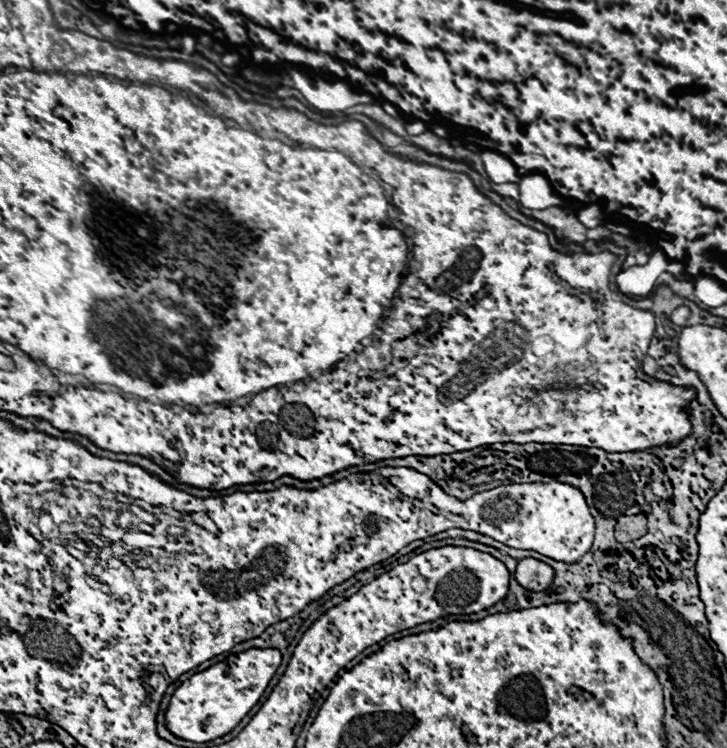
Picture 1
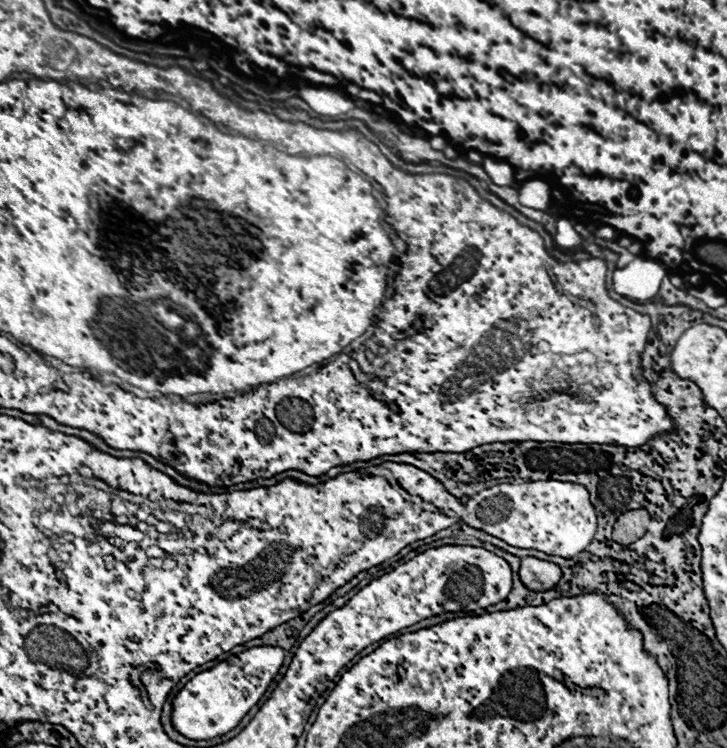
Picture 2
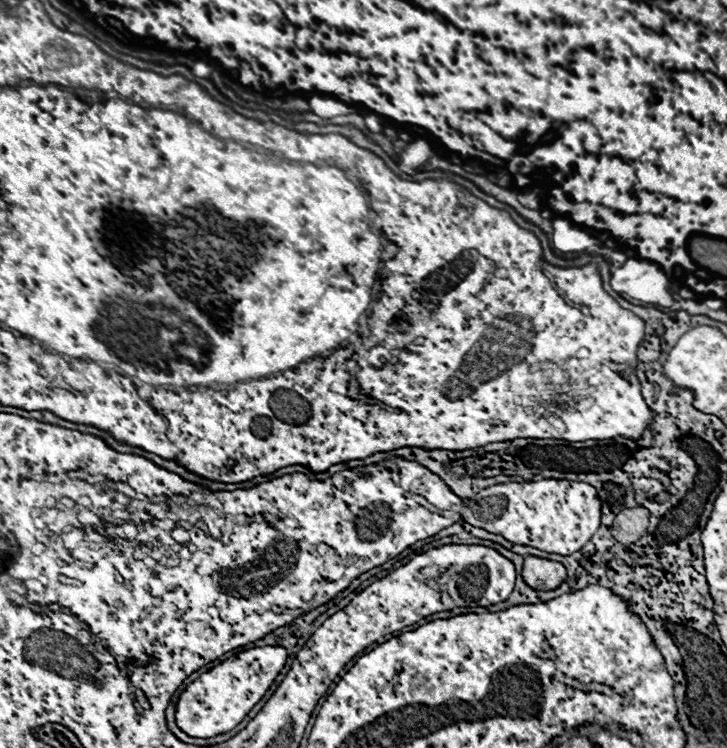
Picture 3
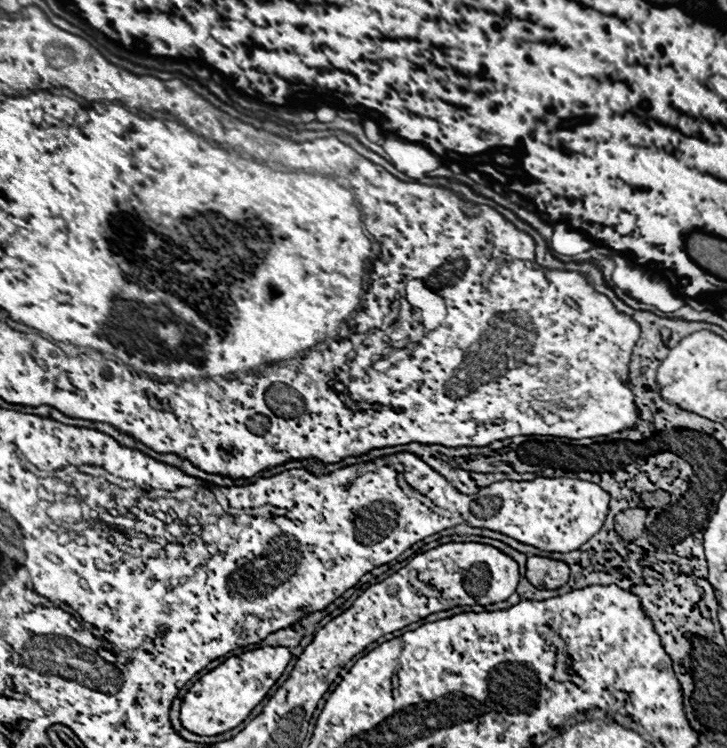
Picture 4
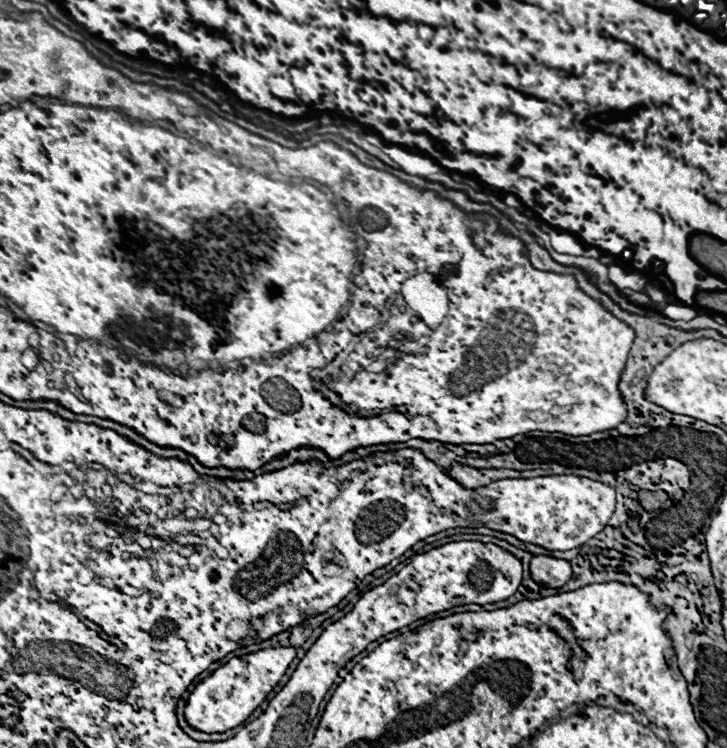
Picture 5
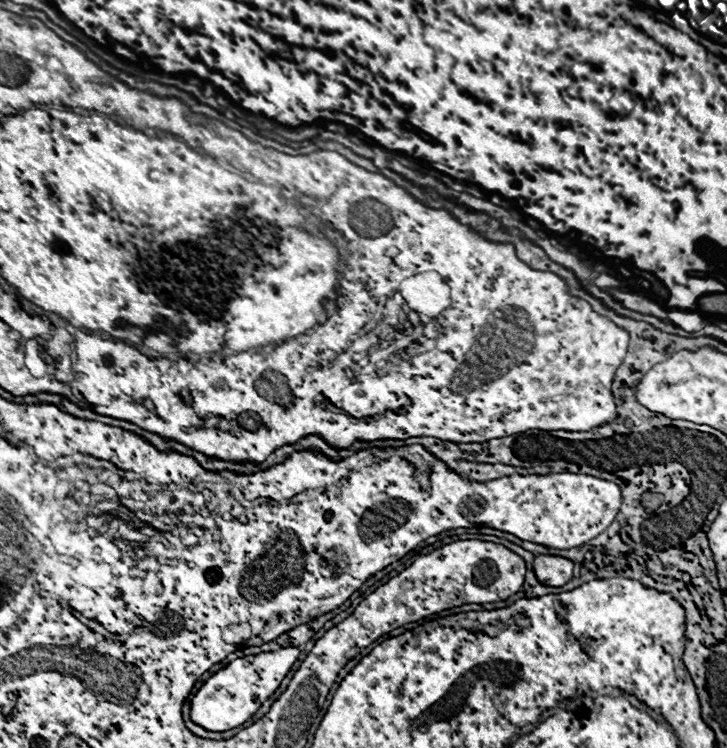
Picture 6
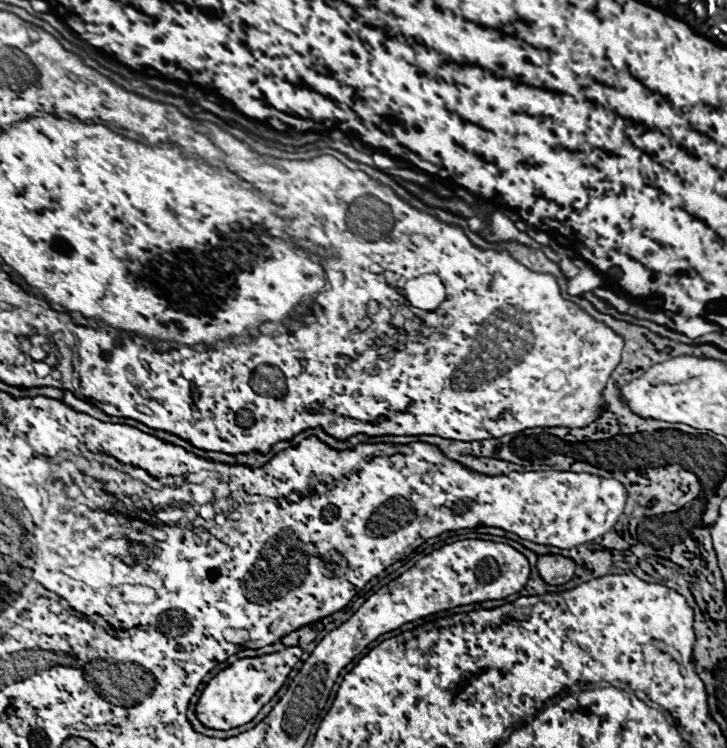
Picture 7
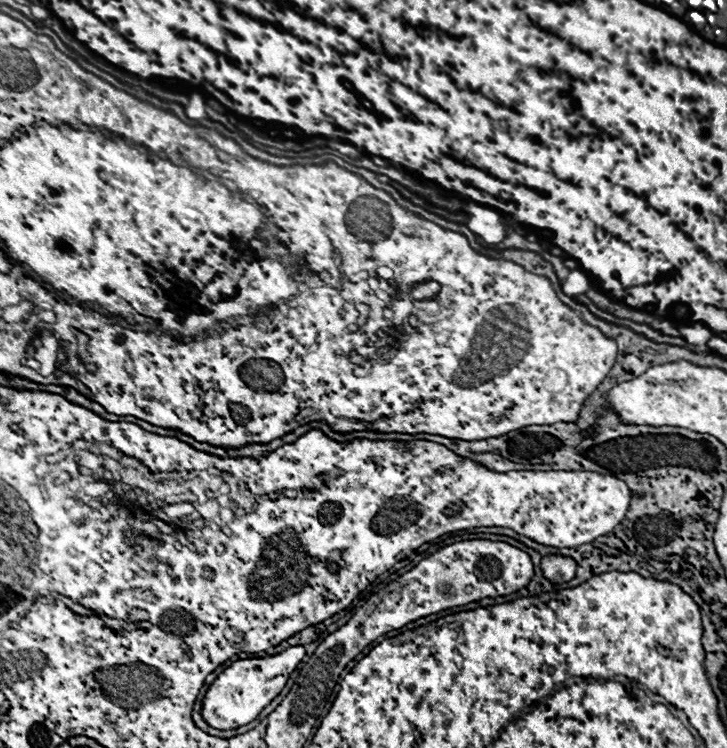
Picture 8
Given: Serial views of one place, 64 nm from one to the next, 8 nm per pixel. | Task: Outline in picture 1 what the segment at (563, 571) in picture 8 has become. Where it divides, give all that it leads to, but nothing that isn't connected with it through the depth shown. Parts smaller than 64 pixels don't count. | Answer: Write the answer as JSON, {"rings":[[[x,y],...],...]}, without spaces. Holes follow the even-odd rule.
{"rings":[[[522,558],[518,560],[514,578],[518,580],[518,584],[522,584],[522,588],[546,590],[554,580],[554,568],[534,558]]]}

